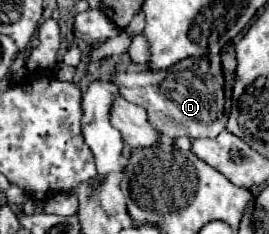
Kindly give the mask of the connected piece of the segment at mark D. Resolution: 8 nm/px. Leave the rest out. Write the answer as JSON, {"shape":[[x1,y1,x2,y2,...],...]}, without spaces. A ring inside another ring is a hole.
{"shape":[[199,56,185,58,169,70,159,72,115,70,109,80,119,86,119,94,125,100,145,108,153,128,167,138,215,138,219,132,225,130,227,116,223,110,223,72,219,66,219,56,217,68,211,64,211,56]]}

